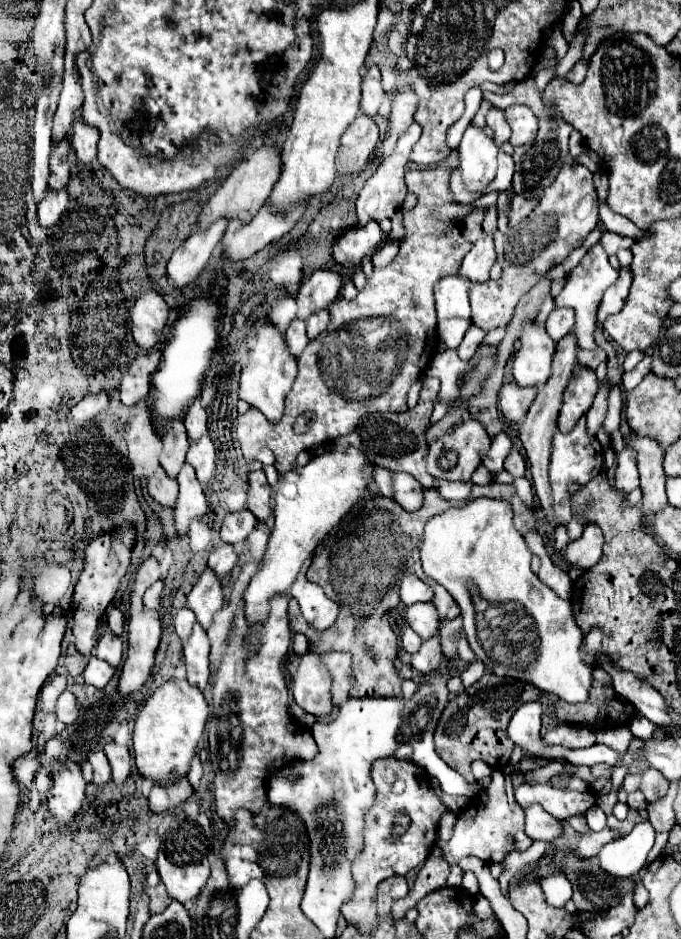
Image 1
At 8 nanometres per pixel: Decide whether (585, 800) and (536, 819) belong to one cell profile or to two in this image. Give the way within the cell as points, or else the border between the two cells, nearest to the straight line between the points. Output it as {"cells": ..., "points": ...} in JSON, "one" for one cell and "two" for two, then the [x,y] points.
{"cells":"two","points":[[525,809],[531,805],[540,805],[541,809],[546,810],[548,814],[564,822]]}

